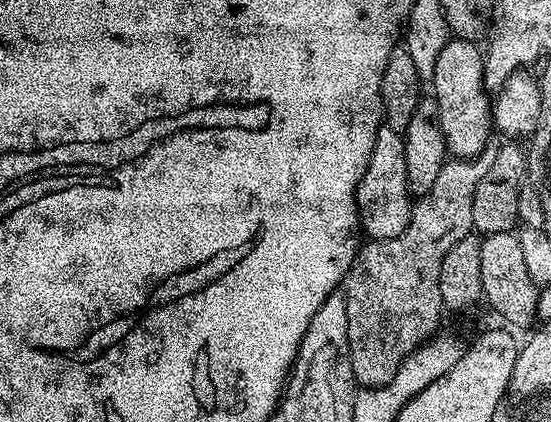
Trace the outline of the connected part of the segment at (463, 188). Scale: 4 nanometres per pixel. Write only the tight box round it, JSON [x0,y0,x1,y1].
[344,145,498,389]

